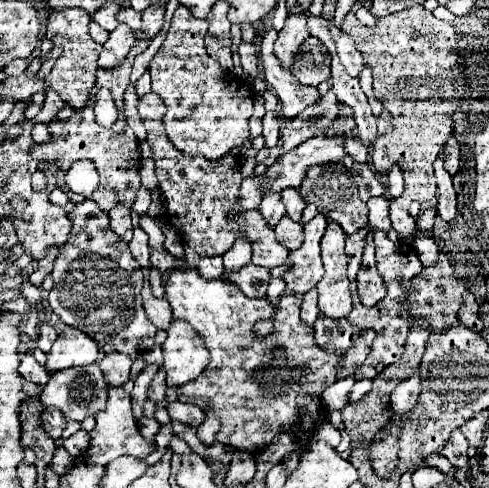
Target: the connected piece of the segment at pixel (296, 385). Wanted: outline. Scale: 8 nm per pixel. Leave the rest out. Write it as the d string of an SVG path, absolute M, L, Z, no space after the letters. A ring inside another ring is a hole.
M196 270L170 272L164 288L174 320L188 322L210 352L210 364L204 374L180 388L180 402L192 402L202 408L212 400L222 420L216 436L218 442L254 456L284 432L296 442L314 438L326 440L332 448L340 444L340 432L326 422L326 408L320 394L338 378L352 376L362 366L374 332L366 330L342 355L316 344L314 328L302 324L298 316L302 302L298 294L280 296L276 304L270 304L266 298L248 298L230 280L206 280ZM264 320L272 320L274 330L260 338L254 326ZM292 372L298 372L298 376L292 376Z

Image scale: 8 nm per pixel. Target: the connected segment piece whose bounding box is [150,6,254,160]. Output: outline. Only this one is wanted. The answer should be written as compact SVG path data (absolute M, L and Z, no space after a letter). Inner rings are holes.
M178 6L172 16L166 40L150 62L150 74L152 74L152 90L166 104L164 126L166 126L166 134L172 140L172 144L186 154L194 154L194 156L200 154L200 156L214 160L248 140L248 136L250 136L248 120L253 114L254 95L251 87L242 79L228 80L222 66L218 66L218 62L208 56L208 52L204 48L206 30L208 30L206 20L198 20L190 14L190 10L186 6Z

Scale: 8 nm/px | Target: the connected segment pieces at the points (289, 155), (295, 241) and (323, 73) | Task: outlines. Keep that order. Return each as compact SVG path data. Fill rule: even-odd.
M316 136L300 144L296 150L282 154L282 158L266 170L264 188L280 192L284 188L300 188L310 166L342 162L346 156L344 136Z
M282 216L282 220L276 224L274 228L278 240L288 248L288 250L296 250L302 246L304 242L304 232L302 232L302 224L296 224L294 220L290 220L288 216Z
M310 36L298 50L292 74L308 86L318 86L324 80L330 80L330 52L328 48Z

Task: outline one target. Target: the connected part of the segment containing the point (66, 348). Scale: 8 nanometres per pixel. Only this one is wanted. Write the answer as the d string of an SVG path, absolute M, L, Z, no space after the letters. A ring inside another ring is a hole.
M66 326L64 332L56 338L52 350L48 352L46 370L56 372L72 366L88 366L98 360L98 342L76 328Z

